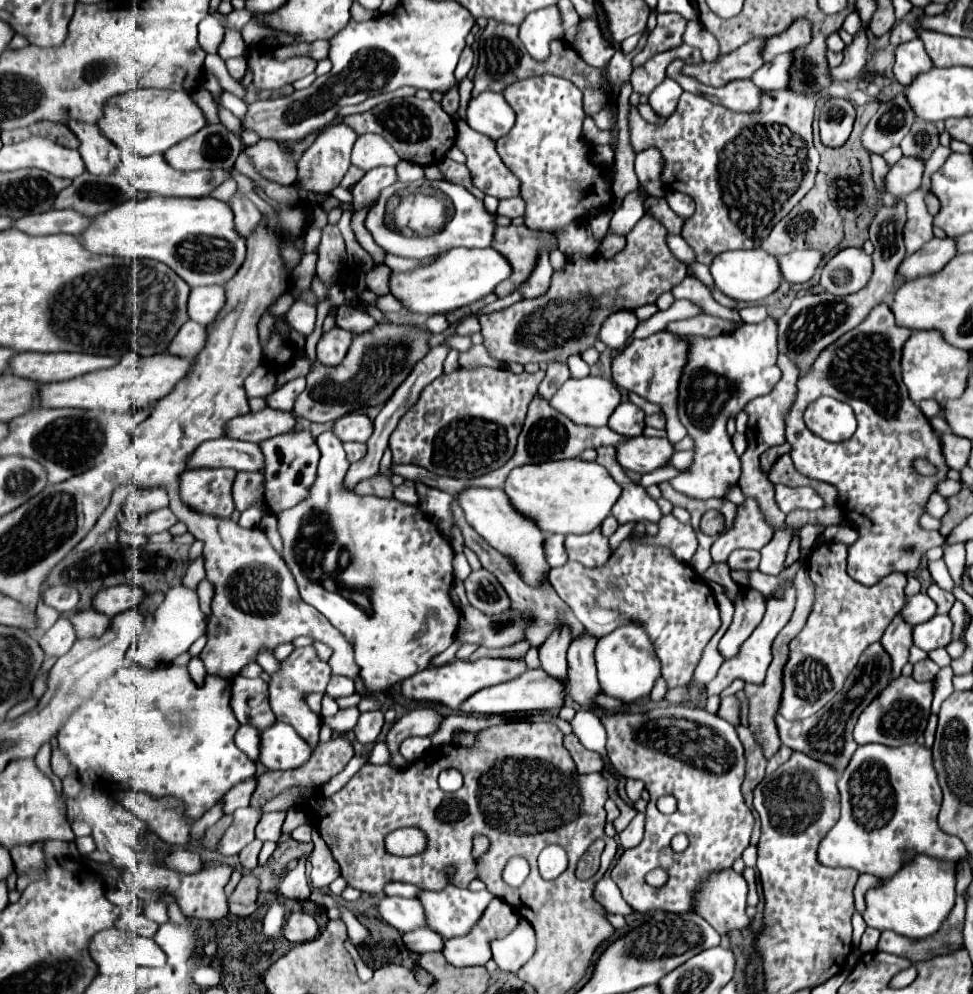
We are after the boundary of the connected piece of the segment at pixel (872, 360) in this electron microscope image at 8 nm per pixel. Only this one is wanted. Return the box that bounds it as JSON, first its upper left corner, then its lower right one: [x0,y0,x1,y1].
[787,303,949,585]

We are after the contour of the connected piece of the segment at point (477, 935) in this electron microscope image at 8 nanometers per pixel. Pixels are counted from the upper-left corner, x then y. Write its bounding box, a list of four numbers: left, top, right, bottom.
[443,899,519,967]

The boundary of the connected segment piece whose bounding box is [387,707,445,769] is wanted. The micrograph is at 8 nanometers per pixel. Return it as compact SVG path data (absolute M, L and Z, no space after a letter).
M417 707L413 711L405 713L387 735L387 746L391 752L391 767L402 769L407 764L401 754L397 752L399 741L403 741L403 737L409 737L409 735L431 737L433 733L439 731L443 719L445 717L435 707Z

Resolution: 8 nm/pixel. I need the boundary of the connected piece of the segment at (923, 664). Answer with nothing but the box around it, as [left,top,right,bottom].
[913,659,939,681]

